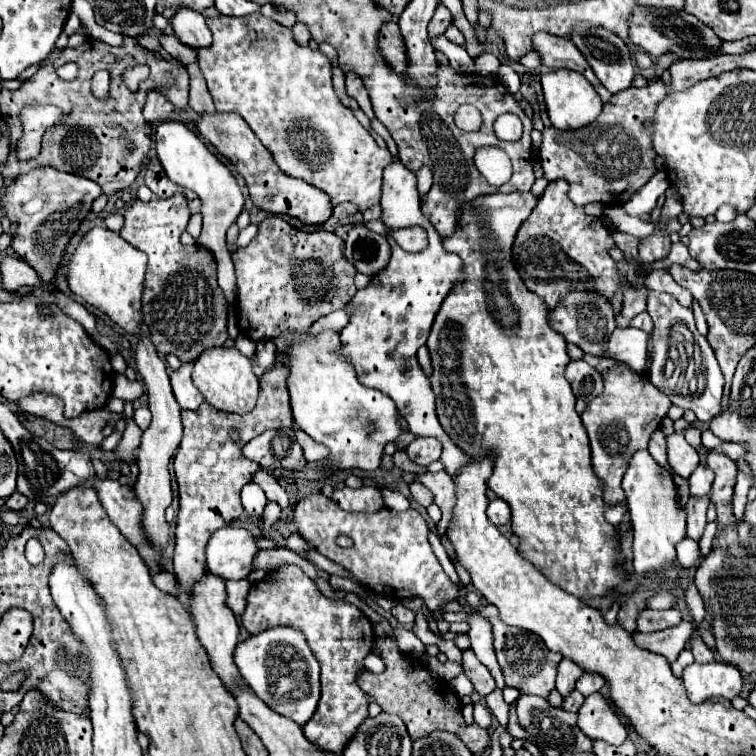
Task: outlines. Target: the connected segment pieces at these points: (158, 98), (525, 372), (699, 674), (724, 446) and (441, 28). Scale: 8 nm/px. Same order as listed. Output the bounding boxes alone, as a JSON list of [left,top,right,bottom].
[[143,87,175,123],[427,193,625,597],[683,661,743,703],[713,443,745,461],[429,5,451,41]]

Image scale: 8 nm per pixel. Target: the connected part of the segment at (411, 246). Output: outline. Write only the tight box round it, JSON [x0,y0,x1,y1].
[391,226,428,252]

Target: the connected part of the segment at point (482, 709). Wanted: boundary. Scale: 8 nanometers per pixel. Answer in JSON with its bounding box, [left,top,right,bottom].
[475,703,493,729]

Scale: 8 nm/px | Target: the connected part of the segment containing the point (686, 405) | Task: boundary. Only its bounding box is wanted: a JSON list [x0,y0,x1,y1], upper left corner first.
[647,291,723,421]

